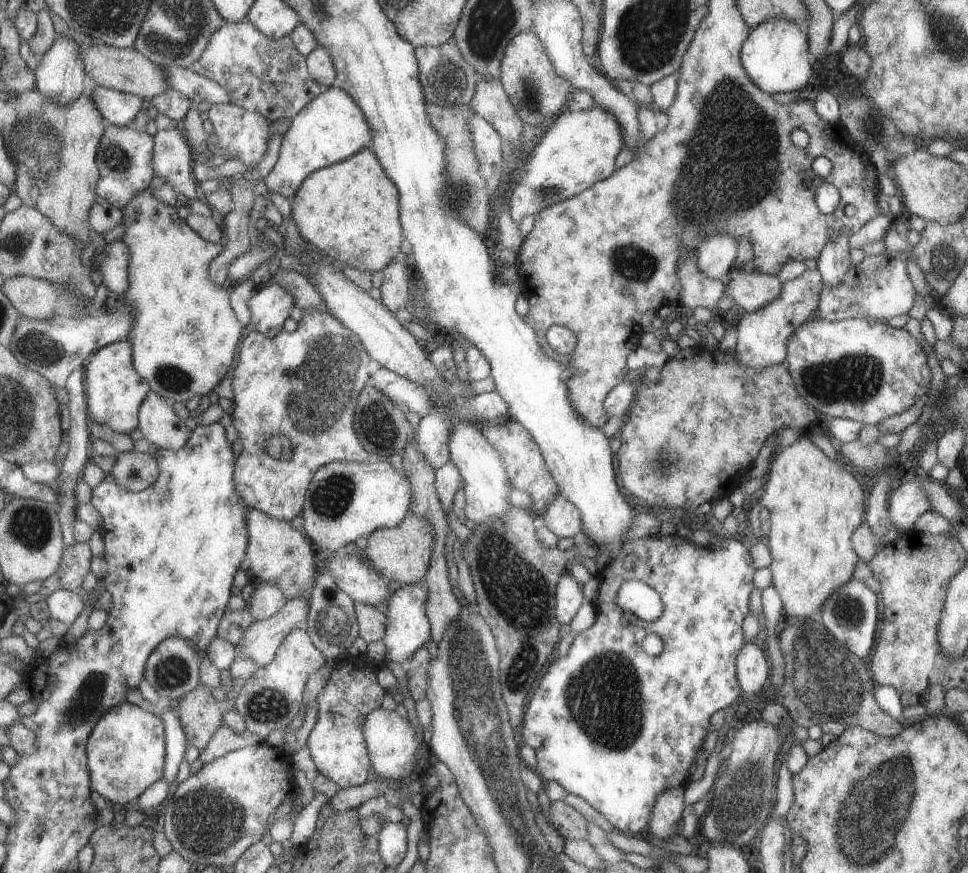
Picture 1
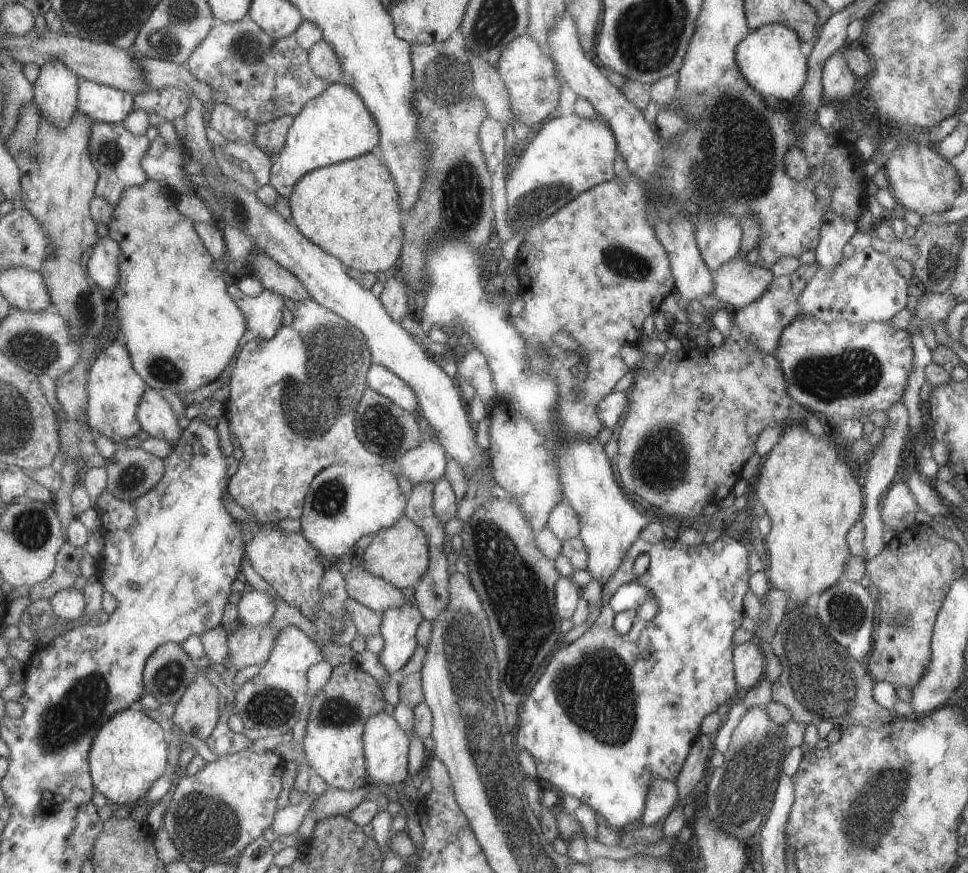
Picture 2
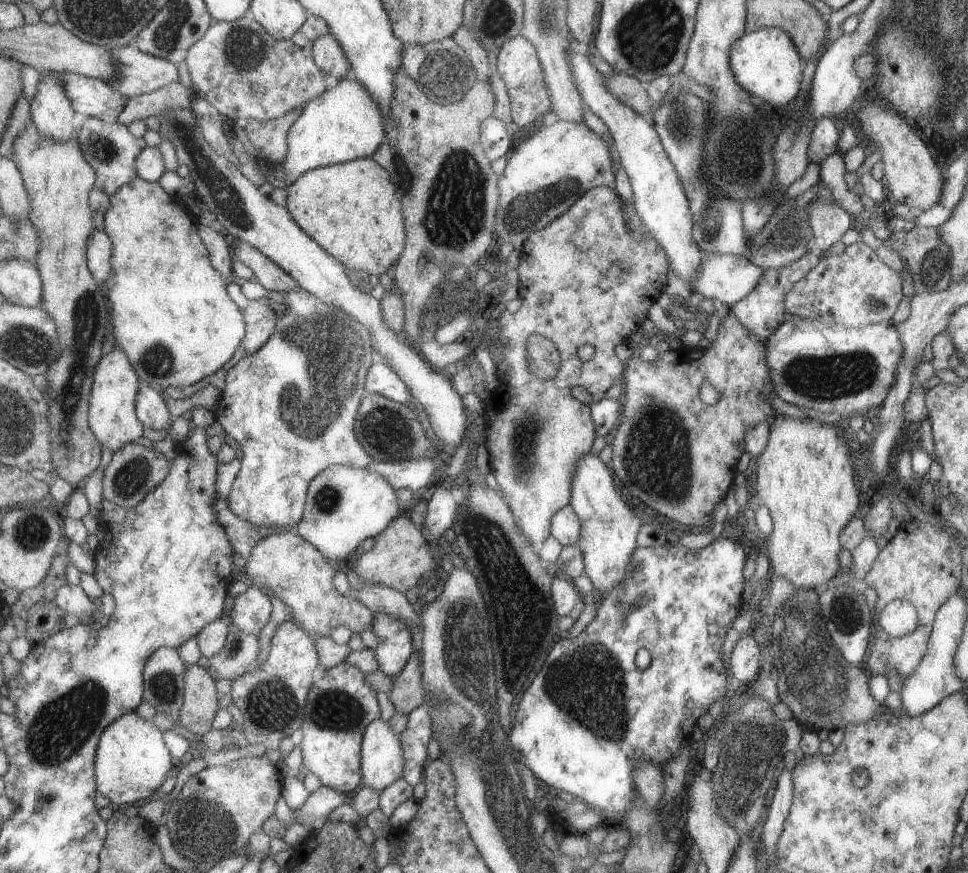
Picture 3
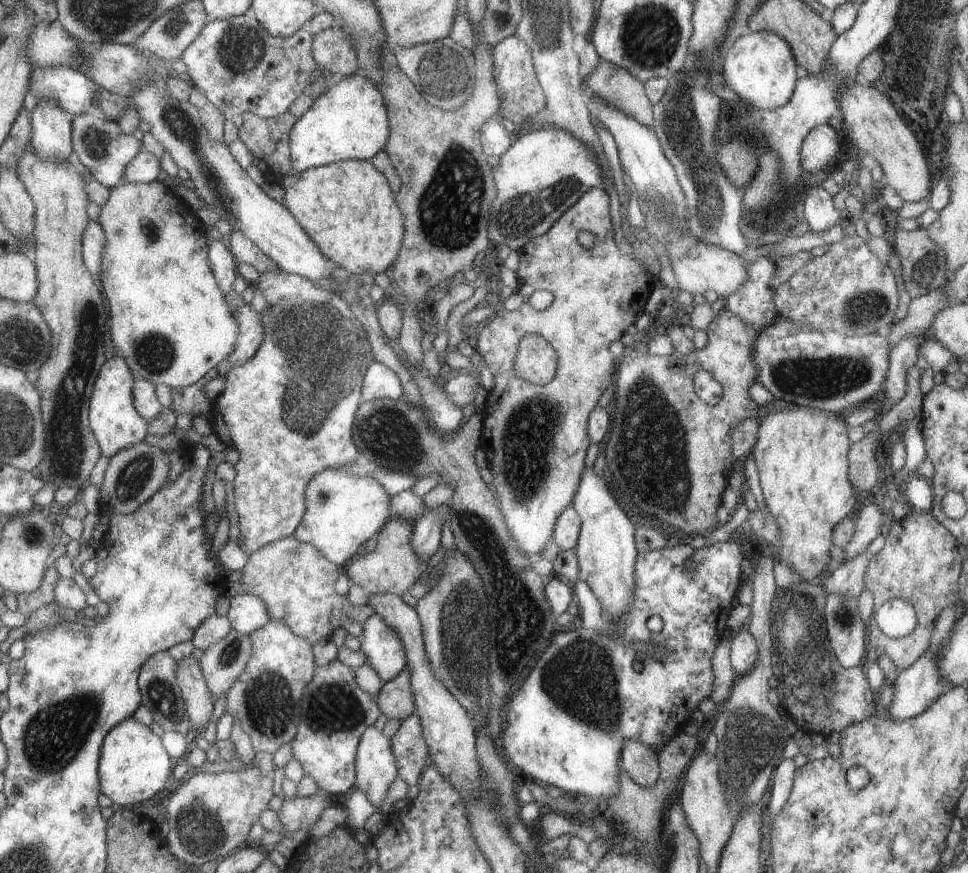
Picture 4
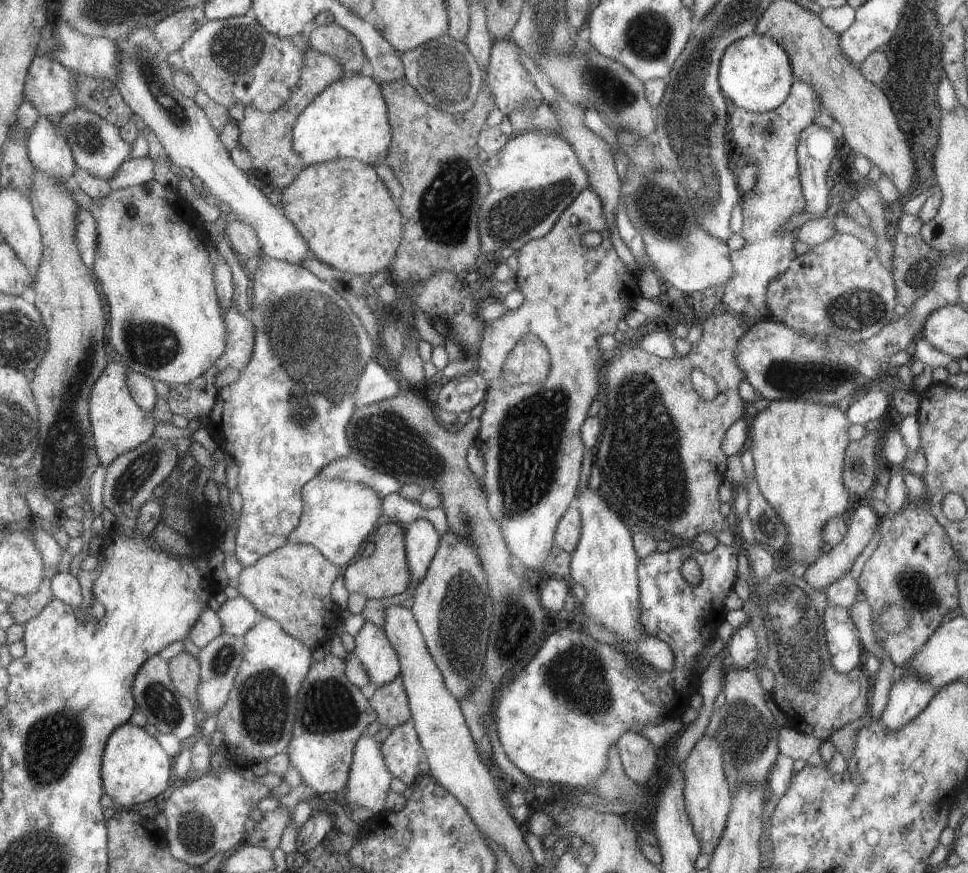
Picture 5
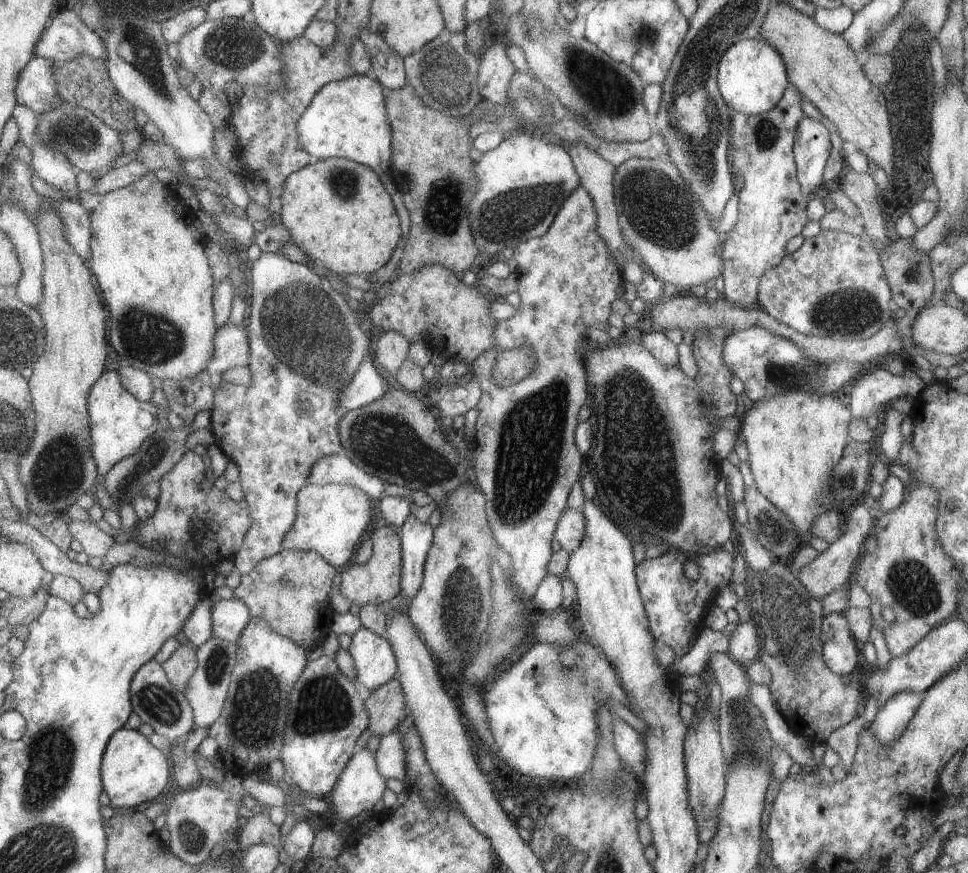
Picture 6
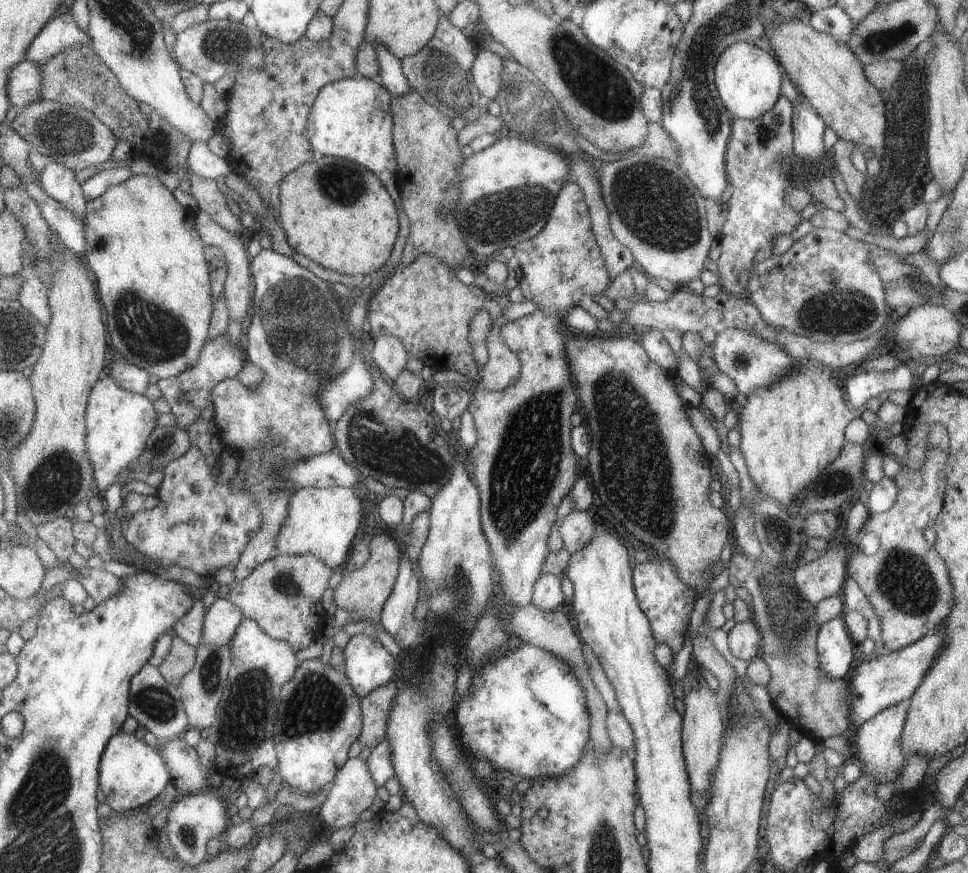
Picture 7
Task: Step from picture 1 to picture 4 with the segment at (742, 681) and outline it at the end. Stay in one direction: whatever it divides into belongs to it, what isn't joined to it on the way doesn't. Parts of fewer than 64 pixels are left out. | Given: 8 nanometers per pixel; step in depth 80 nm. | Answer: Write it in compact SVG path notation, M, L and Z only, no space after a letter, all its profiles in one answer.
M743 628L730 640L729 660L737 676L753 670L758 648L753 635Z

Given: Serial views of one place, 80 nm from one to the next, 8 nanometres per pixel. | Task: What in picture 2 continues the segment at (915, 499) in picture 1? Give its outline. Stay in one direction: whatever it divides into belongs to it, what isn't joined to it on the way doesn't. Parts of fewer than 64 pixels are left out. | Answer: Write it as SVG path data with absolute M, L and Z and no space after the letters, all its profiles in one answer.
M893 483L888 489L879 507L879 516L886 533L900 533L905 527L901 519L907 512L915 512L918 504L915 502L914 496L903 483Z

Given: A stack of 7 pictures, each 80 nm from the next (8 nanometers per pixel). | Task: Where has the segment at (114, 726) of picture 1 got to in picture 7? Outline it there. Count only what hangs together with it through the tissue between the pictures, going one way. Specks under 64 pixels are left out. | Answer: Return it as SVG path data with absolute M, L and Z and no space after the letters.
M117 733L109 737L98 766L98 786L111 811L123 813L139 808L155 798L170 780L167 767L152 746L137 740L132 734Z

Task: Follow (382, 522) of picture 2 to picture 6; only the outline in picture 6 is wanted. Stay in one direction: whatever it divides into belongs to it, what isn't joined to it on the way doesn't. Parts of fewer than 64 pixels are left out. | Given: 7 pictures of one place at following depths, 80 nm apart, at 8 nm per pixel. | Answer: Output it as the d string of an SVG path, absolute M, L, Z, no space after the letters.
M311 483L302 486L296 494L296 515L289 530L282 536L281 548L288 551L316 552L327 564L339 568L345 567L351 552L355 550L355 542L359 540L367 522L369 522L369 496L351 485L329 483L323 486Z

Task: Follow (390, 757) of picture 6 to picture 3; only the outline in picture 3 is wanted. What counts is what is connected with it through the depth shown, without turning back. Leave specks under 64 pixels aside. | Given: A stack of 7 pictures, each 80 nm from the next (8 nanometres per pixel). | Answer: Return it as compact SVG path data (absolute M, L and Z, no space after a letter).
M423 705L414 708L405 719L405 729L398 734L403 762L401 778L413 787L422 782L424 765L429 760L426 746L432 733L432 722Z

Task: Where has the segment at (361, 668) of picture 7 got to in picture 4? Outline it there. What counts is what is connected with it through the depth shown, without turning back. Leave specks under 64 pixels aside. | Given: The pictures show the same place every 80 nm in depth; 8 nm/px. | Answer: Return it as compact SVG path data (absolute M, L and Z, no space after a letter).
M371 615L366 618L362 622L362 631L358 650L365 656L366 661L369 662L370 667L373 668L381 681L387 682L394 679L406 665L402 644L399 642L396 633L382 621L379 615Z

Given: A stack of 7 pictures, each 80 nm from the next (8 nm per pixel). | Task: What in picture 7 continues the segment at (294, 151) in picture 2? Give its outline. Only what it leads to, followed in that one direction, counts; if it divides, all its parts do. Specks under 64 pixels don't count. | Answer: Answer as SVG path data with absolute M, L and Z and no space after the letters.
M361 76L326 84L318 90L307 115L306 139L316 155L347 159L372 172L388 190L396 209L402 210L395 182L397 165L392 145L391 97L382 85Z

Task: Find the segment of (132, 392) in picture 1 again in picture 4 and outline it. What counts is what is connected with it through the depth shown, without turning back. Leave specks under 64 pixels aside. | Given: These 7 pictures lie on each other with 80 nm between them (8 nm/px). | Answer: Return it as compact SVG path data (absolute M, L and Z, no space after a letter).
M120 357L109 358L97 373L90 396L88 419L91 432L94 434L101 456L109 458L121 449L143 441L147 434L147 421L135 410L131 387L134 377Z

